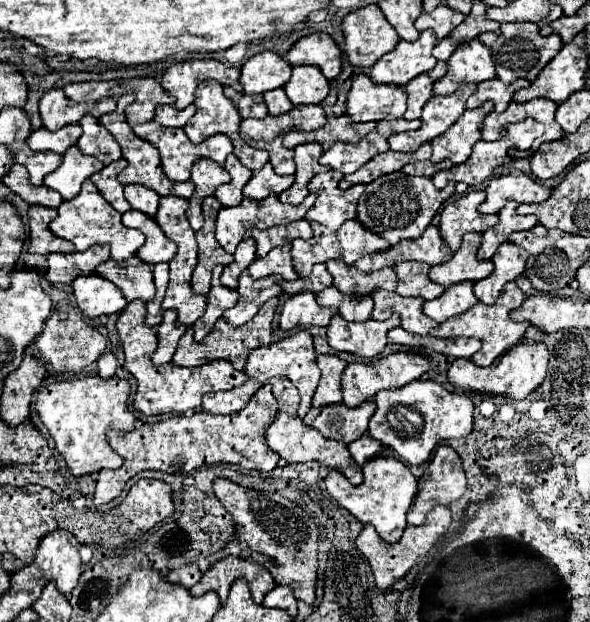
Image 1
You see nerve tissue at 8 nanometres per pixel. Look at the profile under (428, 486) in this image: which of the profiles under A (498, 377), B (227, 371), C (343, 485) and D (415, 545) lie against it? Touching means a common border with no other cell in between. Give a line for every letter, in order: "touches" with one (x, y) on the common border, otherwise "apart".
A: apart
B: apart
C: touches (413, 501)
D: touches (426, 513)

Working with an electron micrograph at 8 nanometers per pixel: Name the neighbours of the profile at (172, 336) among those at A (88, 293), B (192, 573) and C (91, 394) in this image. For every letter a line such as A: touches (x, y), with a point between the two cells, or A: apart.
A: apart
B: apart
C: apart

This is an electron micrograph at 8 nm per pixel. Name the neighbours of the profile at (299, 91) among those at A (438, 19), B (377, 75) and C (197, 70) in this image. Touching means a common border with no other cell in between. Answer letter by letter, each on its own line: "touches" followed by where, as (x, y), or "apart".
A: apart
B: apart
C: apart

